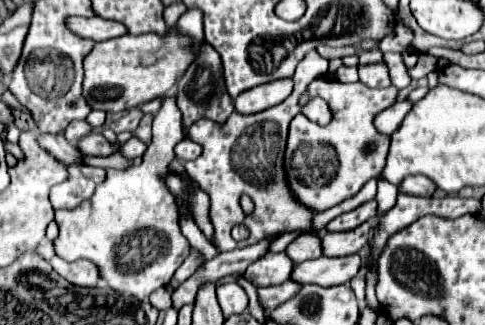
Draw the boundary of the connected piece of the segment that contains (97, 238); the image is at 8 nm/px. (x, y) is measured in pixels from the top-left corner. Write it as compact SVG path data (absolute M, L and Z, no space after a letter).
M165 94L161 98L161 108L155 114L155 142L147 146L139 166L131 164L125 170L107 168L105 180L95 188L91 198L83 200L79 206L71 210L55 212L55 222L59 224L59 236L53 240L55 254L67 262L75 262L81 258L91 260L99 268L101 280L105 280L113 290L127 296L135 296L139 300L145 300L153 290L167 286L175 270L183 264L183 260L191 252L187 238L179 230L177 206L169 196L169 190L165 190L165 184L161 182L161 174L167 170L167 164L175 158L173 154L175 144L185 138L183 114L175 104L177 102L173 94Z

